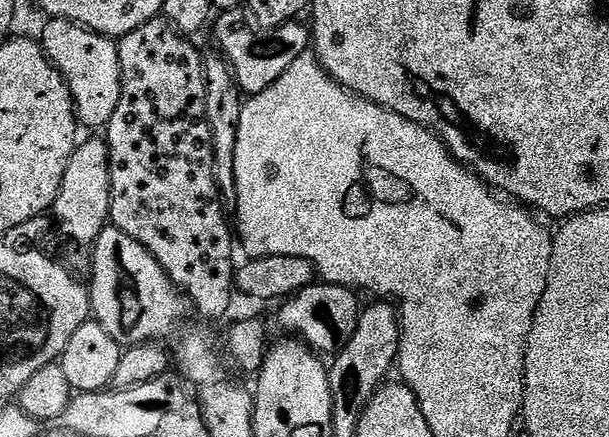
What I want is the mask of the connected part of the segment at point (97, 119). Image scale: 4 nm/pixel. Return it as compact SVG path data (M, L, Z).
M47 18L42 27L40 42L51 65L62 74L74 102L74 113L83 128L105 128L116 113L122 92L120 53L118 44L111 36L101 35L67 19Z

